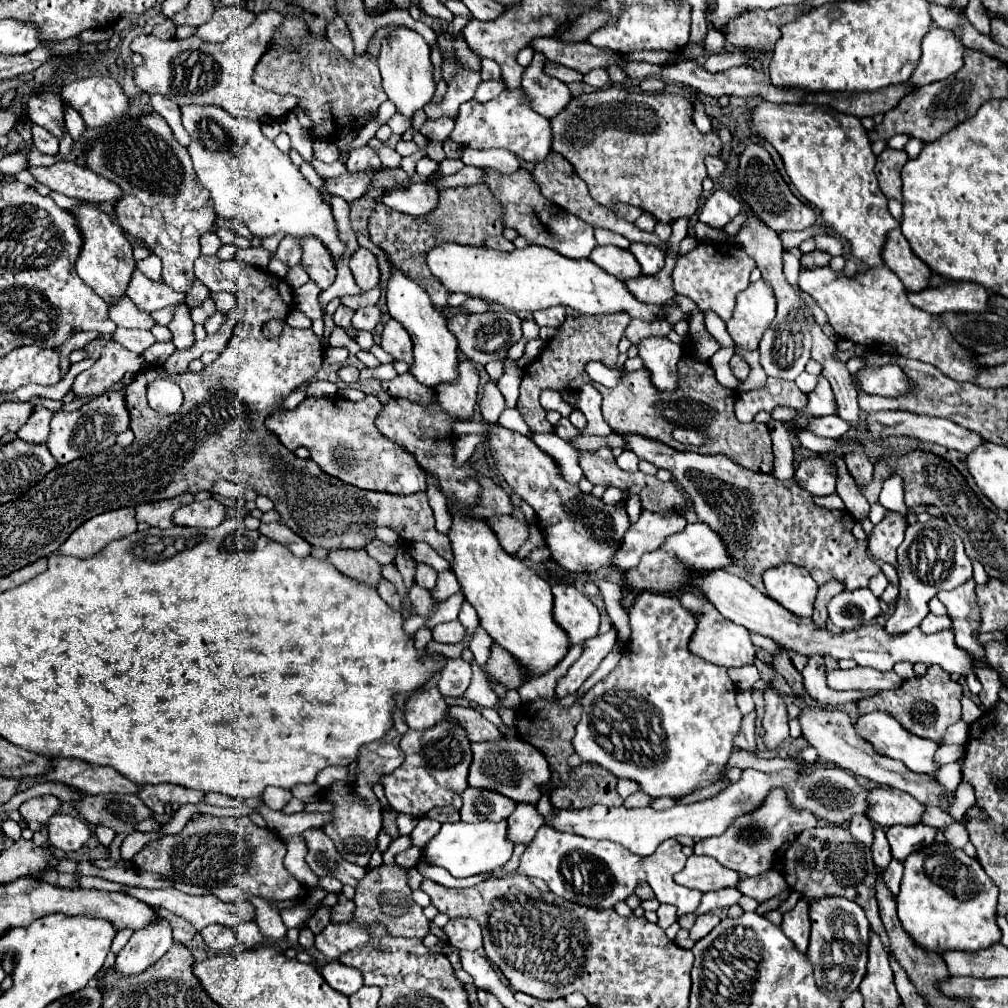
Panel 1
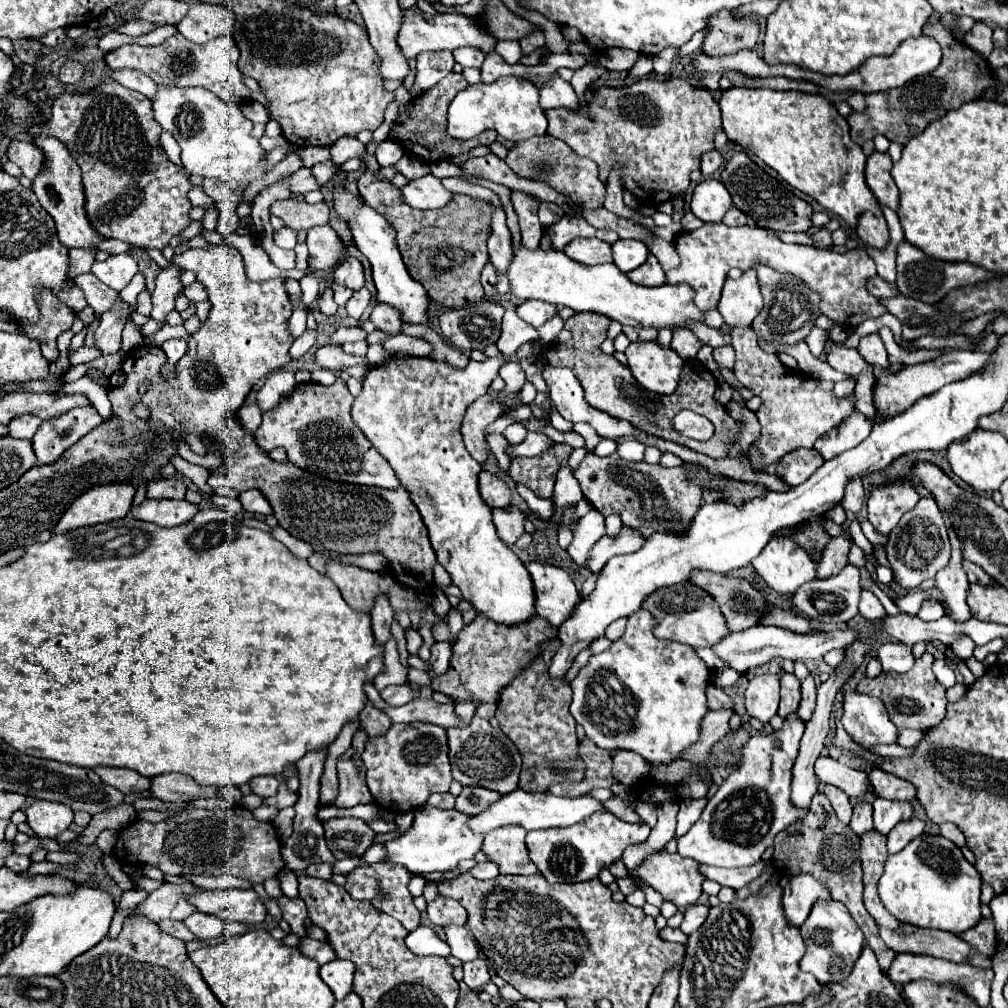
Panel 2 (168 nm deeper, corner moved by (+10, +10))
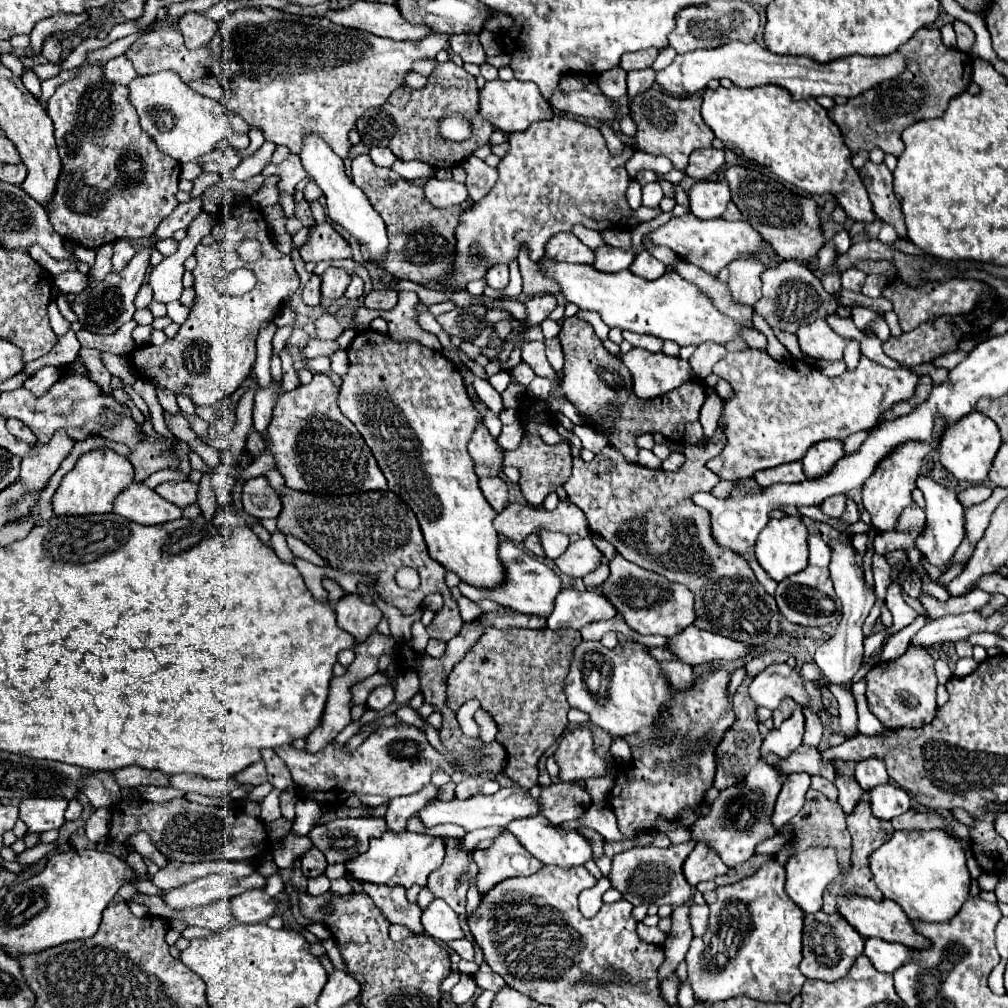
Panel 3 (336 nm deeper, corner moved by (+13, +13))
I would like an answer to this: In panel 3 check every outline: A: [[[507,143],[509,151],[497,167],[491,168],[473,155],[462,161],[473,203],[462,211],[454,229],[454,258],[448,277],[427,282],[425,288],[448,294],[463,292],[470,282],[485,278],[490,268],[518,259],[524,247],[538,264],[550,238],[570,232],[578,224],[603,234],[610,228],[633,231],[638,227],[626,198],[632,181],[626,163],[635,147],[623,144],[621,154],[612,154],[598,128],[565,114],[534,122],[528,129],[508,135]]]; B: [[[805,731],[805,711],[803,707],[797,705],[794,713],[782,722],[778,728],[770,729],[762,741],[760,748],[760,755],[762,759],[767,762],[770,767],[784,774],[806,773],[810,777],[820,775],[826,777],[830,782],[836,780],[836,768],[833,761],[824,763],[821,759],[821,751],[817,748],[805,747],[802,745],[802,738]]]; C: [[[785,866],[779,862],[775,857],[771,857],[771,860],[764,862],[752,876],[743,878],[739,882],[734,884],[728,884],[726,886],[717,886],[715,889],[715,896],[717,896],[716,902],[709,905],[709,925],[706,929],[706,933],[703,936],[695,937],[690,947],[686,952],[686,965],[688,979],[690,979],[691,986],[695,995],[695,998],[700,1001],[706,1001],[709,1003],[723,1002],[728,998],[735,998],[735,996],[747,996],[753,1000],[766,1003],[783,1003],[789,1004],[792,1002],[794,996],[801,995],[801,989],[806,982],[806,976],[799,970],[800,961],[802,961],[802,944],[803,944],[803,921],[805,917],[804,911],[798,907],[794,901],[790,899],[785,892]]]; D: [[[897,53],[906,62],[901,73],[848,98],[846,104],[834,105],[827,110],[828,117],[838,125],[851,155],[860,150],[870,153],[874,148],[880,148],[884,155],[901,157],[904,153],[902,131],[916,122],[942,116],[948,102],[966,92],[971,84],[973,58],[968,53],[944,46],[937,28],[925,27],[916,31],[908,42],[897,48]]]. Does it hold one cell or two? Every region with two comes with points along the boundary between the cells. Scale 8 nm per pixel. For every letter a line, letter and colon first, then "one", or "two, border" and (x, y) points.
A: two, border (497, 167), (498, 176), (495, 183), (485, 195), (473, 201)
B: two, border (801, 745), (795, 747), (785, 757), (781, 758), (775, 753), (769, 752), (762, 758)
C: one
D: one

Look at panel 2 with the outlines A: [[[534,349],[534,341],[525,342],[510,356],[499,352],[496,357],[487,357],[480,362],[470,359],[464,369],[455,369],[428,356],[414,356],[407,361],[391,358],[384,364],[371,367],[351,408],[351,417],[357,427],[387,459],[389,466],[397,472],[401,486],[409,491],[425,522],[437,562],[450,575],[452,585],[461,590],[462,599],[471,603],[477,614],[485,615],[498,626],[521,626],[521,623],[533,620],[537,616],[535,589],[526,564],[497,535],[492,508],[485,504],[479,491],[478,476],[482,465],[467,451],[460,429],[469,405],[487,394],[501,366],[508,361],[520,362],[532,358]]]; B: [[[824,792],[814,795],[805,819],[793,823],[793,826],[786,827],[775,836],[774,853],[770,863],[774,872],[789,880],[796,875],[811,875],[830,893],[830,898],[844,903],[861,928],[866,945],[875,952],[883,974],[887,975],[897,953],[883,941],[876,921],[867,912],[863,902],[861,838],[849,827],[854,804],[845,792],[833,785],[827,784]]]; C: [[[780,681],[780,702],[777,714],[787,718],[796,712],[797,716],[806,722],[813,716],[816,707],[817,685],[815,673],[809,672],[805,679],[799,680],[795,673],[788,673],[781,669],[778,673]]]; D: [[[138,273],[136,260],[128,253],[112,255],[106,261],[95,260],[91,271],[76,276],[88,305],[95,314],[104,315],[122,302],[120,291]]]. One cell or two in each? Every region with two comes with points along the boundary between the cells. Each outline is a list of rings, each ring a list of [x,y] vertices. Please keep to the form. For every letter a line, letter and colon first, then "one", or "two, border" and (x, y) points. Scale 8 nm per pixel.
A: one
B: two, border (824, 793), (834, 810), (834, 814), (848, 825)
C: two, border (800, 680), (800, 700), (796, 711)
D: two, border (90, 272), (105, 283), (119, 292)

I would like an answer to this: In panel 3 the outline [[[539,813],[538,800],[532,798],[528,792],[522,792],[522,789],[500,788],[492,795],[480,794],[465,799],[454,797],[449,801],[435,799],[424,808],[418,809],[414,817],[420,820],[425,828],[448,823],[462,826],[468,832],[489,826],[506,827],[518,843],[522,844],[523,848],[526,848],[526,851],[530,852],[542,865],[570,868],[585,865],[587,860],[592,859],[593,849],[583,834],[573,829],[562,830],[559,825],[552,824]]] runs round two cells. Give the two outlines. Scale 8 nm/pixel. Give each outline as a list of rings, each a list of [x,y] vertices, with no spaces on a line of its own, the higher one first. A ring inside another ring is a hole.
[[[500,788],[498,792],[492,795],[480,794],[470,796],[465,799],[454,799],[449,801],[435,799],[431,803],[426,804],[424,808],[418,809],[414,813],[414,817],[425,826],[432,828],[440,824],[457,824],[465,830],[477,830],[489,826],[506,827],[509,826],[511,820],[517,820],[526,816],[532,816],[540,813],[538,800],[532,798],[528,792],[522,792],[522,789],[515,788]]]
[[[534,814],[511,820],[506,828],[530,852],[534,858],[538,859],[542,865],[556,865],[564,868],[585,865],[587,860],[592,859],[593,849],[590,842],[585,840],[584,835],[577,830],[565,831],[559,828],[559,825],[554,825],[544,816]]]

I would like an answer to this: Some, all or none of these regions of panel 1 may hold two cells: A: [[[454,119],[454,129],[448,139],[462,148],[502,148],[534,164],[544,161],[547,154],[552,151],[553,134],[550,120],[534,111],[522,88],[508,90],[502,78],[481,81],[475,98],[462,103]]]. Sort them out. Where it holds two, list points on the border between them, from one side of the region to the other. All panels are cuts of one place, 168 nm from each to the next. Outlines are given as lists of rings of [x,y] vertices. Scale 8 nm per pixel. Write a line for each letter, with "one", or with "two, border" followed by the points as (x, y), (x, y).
A: two, border (505, 89), (495, 98), (484, 101), (474, 100)

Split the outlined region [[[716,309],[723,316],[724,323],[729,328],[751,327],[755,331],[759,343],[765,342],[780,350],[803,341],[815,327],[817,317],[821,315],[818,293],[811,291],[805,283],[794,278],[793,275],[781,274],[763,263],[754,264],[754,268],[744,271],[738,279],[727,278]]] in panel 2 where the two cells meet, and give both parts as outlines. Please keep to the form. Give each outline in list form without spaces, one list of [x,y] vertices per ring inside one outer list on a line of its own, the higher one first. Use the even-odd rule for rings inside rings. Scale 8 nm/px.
[[[754,264],[754,270],[764,302],[761,312],[751,324],[758,342],[765,342],[783,350],[803,341],[815,327],[817,317],[821,315],[819,294],[811,291],[800,279],[794,278],[793,275],[781,274],[767,264]]]
[[[754,268],[744,271],[743,275],[738,279],[729,279],[724,283],[721,299],[717,305],[717,311],[723,316],[725,324],[729,328],[751,327],[755,317],[759,315],[764,305],[763,298],[760,293],[760,286],[757,280],[757,274]]]

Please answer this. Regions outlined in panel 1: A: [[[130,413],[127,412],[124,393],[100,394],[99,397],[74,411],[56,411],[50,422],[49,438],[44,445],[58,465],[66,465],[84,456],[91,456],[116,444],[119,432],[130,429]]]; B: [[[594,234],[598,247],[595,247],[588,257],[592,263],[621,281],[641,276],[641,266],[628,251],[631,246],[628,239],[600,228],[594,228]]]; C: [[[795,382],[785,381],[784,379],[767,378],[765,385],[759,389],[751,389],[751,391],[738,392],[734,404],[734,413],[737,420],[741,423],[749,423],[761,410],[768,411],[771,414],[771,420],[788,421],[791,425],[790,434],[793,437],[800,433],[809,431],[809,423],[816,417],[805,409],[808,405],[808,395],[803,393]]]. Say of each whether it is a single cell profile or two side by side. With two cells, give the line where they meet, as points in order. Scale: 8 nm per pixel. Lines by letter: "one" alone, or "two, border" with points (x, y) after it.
A: one
B: two, border (598, 246), (614, 244), (627, 250)
C: two, border (769, 411), (777, 405), (788, 407), (797, 414), (787, 420)

